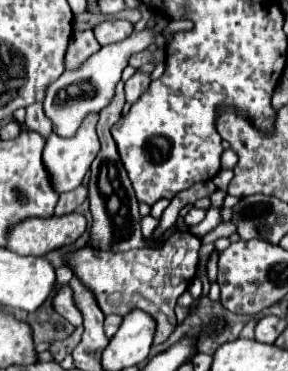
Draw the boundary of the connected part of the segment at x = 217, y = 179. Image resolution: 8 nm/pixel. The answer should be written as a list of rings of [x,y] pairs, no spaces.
[[[221,169],[217,175],[212,179],[217,189],[224,192],[227,191],[228,185],[234,176],[233,170]]]

